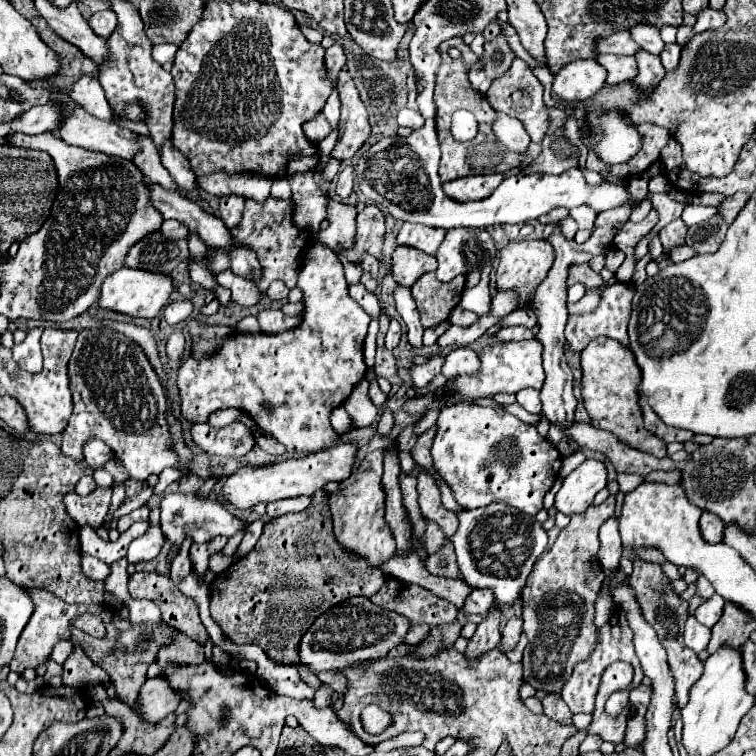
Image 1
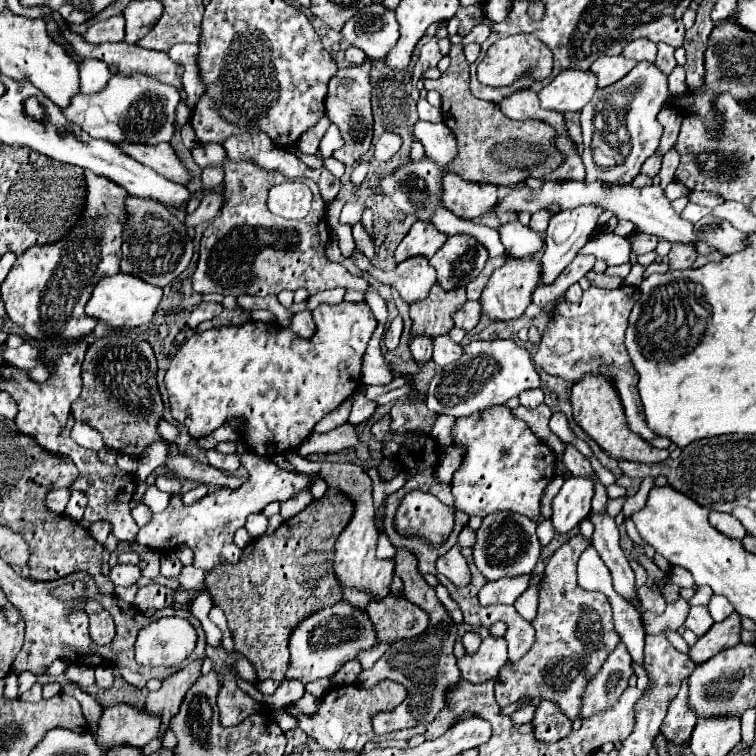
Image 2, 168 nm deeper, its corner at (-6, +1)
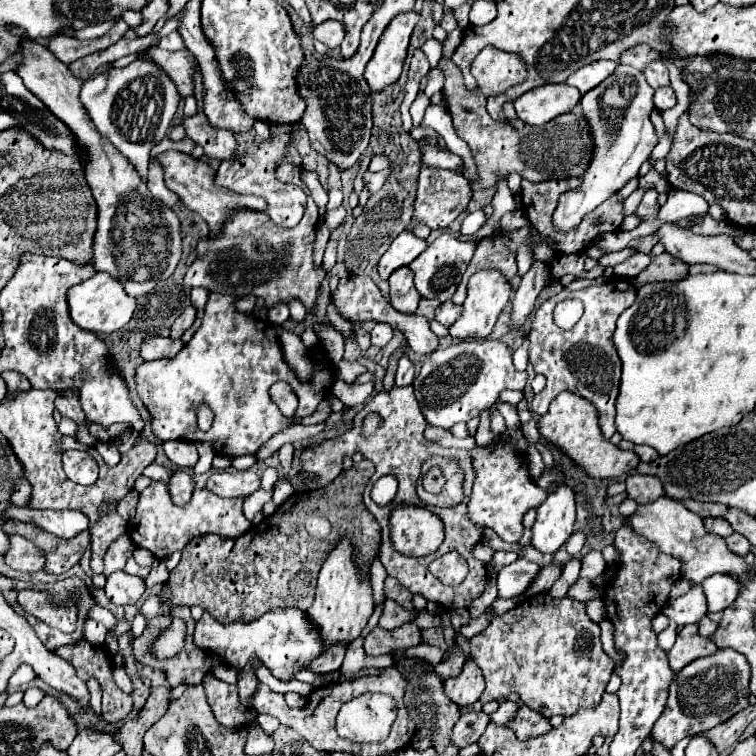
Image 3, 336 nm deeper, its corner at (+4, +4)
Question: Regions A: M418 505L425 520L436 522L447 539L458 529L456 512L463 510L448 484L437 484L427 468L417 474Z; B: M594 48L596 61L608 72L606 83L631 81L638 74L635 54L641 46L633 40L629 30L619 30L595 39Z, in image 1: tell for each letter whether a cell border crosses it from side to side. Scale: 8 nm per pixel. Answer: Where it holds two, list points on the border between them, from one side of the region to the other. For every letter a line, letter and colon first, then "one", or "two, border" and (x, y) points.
A: two, border (436, 483), (441, 503), (454, 514)
B: two, border (634, 55), (606, 52), (599, 53), (596, 56)

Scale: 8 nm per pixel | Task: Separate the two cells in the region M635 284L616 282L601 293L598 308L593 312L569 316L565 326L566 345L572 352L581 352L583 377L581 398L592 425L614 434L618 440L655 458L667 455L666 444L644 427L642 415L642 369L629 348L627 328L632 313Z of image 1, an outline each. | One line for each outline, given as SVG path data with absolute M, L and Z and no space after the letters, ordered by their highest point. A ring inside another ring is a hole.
M616 282L608 286L601 293L601 300L598 308L593 312L569 316L565 326L566 345L572 352L578 353L588 346L591 340L599 336L605 336L618 340L624 346L629 346L629 334L627 328L632 313L632 302L635 294L635 284L629 282Z
M599 336L580 352L583 373L581 398L592 425L611 432L618 440L636 450L652 454L655 458L664 458L667 455L667 442L644 427L640 391L642 369L636 362L633 350L614 338Z

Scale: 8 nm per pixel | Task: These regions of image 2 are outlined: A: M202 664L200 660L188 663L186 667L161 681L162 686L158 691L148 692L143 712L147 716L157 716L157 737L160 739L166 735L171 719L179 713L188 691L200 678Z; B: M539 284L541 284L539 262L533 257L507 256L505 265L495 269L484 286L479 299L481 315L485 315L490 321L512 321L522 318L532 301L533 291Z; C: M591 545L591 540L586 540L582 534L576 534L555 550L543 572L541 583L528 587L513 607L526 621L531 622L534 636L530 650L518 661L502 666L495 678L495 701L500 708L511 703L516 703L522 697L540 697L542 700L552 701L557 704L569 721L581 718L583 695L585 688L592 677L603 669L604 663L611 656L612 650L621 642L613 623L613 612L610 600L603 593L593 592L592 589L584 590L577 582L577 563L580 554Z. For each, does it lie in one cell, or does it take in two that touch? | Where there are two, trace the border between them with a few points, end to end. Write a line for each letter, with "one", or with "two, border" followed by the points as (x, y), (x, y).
A: one
B: one
C: two, border (541, 583), (538, 590), (536, 615), (531, 621)

